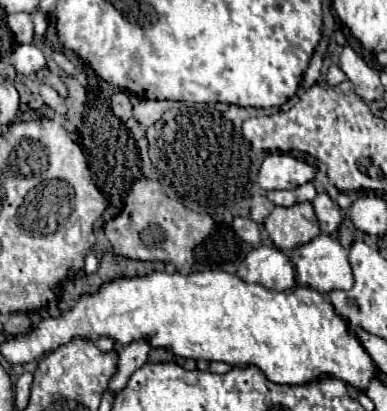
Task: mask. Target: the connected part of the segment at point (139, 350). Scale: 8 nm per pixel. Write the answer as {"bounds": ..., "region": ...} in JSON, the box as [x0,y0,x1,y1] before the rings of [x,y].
{"bounds":[107,342,149,394],"region":[[[131,342],[129,346],[125,346],[119,354],[117,372],[113,374],[107,390],[113,394],[121,392],[127,386],[131,374],[147,362],[147,354],[149,354],[149,346],[145,346],[145,342]]]}

